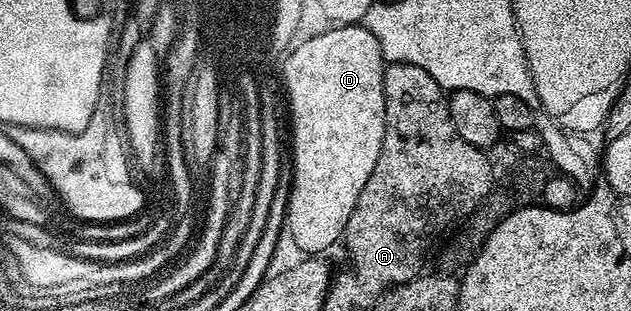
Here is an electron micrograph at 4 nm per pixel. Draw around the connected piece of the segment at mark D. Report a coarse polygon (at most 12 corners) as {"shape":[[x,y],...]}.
{"shape":[[329,26],[284,57],[287,229],[345,235],[385,134],[379,38]]}

